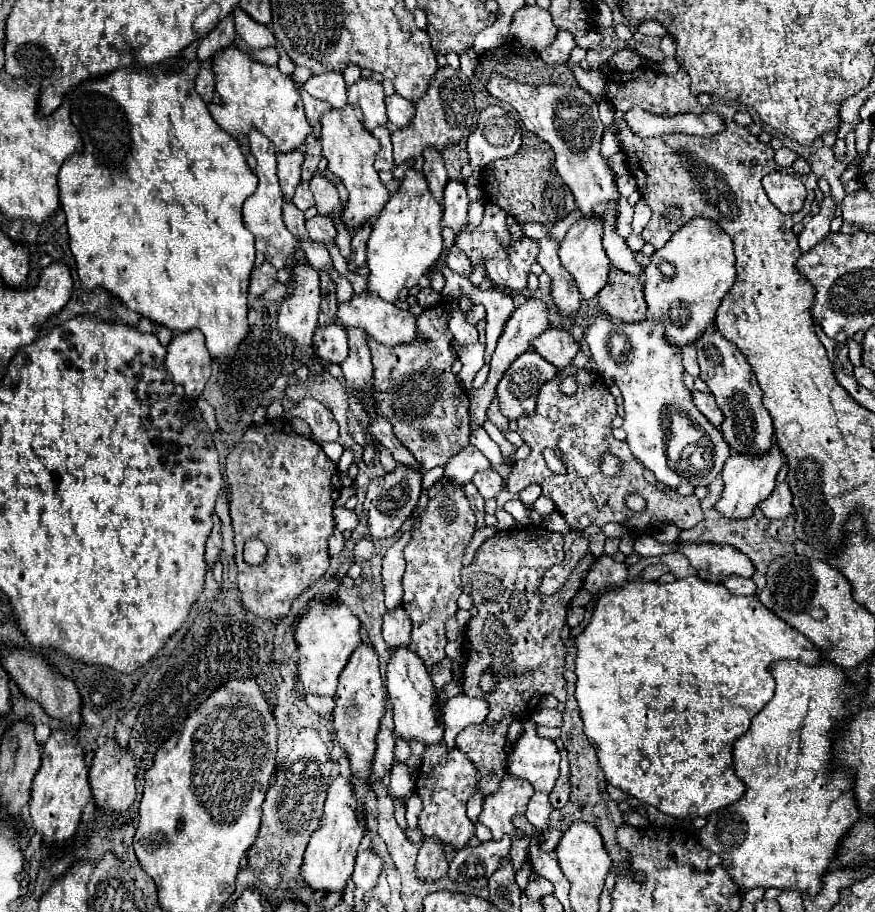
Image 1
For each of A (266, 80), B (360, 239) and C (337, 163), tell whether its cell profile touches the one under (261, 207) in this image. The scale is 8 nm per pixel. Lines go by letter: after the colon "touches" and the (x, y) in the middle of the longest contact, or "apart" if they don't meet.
A: touches (265, 136)
B: apart
C: apart

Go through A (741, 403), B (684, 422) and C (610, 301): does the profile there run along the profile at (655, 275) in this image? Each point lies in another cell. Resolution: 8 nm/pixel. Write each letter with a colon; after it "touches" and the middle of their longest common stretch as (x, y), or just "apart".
A: touches (702, 333)
B: touches (664, 331)
C: touches (644, 298)

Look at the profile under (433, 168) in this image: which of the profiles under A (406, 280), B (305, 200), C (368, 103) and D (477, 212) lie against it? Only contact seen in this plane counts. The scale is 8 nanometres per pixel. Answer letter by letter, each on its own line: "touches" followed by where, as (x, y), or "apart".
A: touches (430, 189)
B: apart
C: apart
D: apart

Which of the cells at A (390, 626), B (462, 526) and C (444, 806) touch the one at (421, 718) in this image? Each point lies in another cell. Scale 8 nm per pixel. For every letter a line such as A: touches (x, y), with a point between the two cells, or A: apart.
A: touches (400, 645)
B: touches (419, 657)
C: touches (435, 743)

